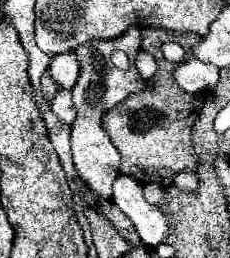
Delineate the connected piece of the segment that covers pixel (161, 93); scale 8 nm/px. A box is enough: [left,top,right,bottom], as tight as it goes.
[102,27,206,185]

